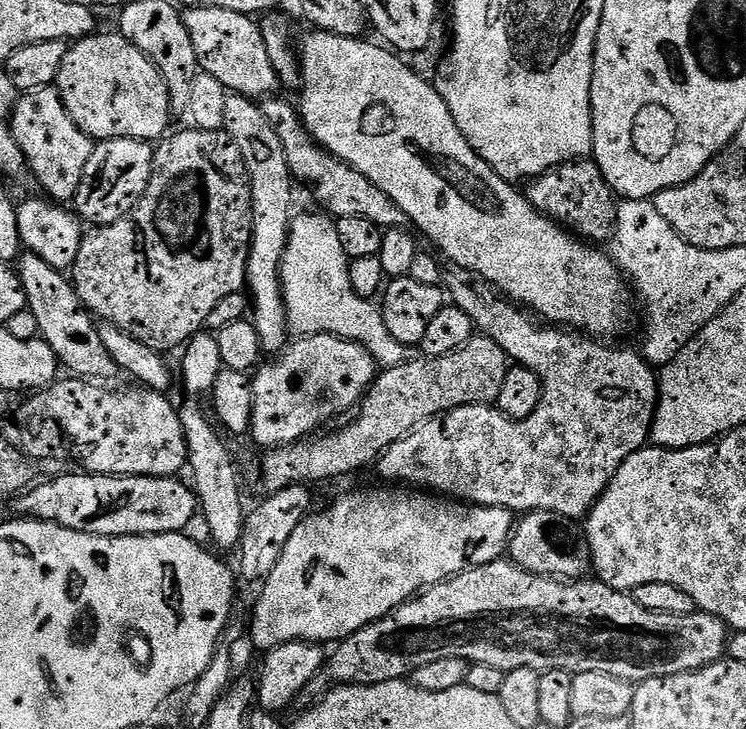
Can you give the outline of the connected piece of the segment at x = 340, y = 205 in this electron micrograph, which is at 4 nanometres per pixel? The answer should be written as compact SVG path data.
M273 94L263 101L266 122L278 134L278 142L282 142L282 154L286 154L286 162L292 171L293 181L305 184L312 191L312 196L317 200L319 207L327 215L341 220L342 218L366 218L385 230L399 228L405 223L404 211L386 194L386 190L378 190L366 174L360 174L346 162L325 150L316 140L313 140L308 127L300 117L299 107L288 100L283 100L280 94Z

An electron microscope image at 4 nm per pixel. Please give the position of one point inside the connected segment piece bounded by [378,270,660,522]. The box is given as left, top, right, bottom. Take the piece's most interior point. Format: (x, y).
(598, 401)

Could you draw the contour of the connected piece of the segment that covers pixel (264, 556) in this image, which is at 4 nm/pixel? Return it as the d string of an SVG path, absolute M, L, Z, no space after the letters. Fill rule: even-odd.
M307 483L295 484L286 490L265 495L263 497L265 500L253 512L251 509L245 515L238 545L238 553L240 552L238 576L241 581L263 582L268 579L274 566L278 566L278 558L282 558L282 550L286 550L286 542L290 542L290 534L294 534L296 527L309 515L313 507L312 492L309 488L311 487Z

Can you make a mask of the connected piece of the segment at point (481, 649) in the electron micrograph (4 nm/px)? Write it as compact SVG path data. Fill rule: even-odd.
M501 558L489 564L479 564L477 568L467 568L465 572L459 572L457 576L451 576L441 584L433 584L430 588L425 588L423 592L415 595L405 604L400 604L388 616L383 616L373 624L368 624L362 630L358 630L354 636L347 636L344 640L335 645L336 653L331 653L326 664L328 676L333 681L333 685L342 684L381 684L391 680L403 680L411 677L413 670L418 666L426 666L426 662L438 662L438 658L458 658L466 660L469 664L485 664L486 666L498 666L498 670L509 672L519 668L532 668L535 672L549 672L557 668L566 670L573 674L578 672L597 672L598 674L610 674L614 678L622 678L639 682L650 678L666 678L670 674L686 674L699 668L705 668L711 664L717 664L719 660L725 659L728 651L728 641L730 639L730 629L717 616L712 616L708 612L697 610L694 614L674 618L670 614L658 614L638 606L638 602L627 592L618 592L616 589L606 586L598 578L585 578L579 582L565 582L560 578L550 576L536 576L528 572L525 568L519 568L513 564L511 559Z

